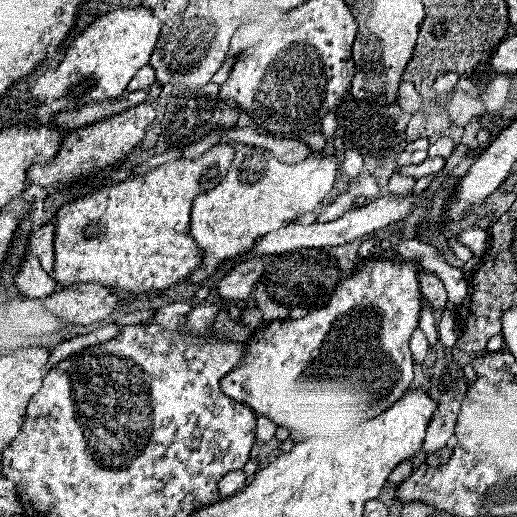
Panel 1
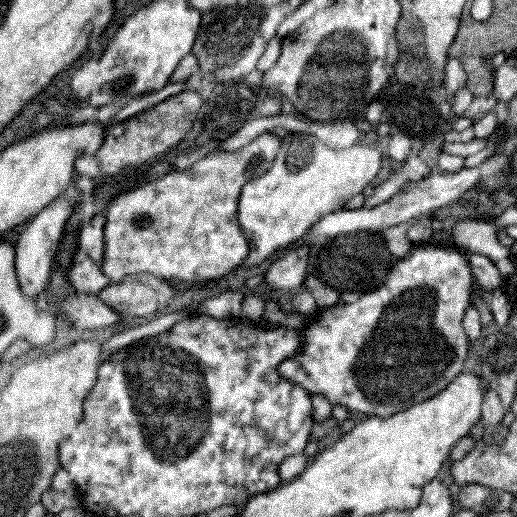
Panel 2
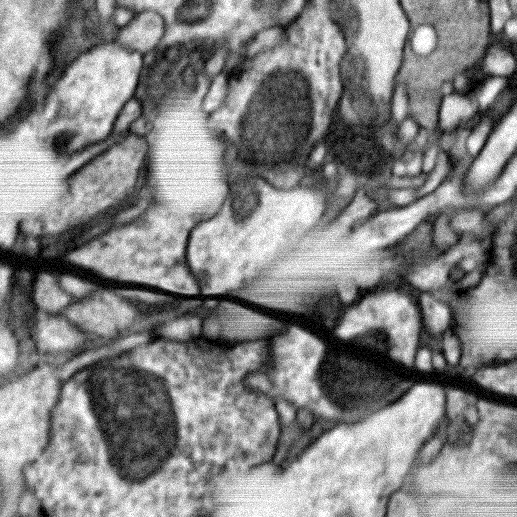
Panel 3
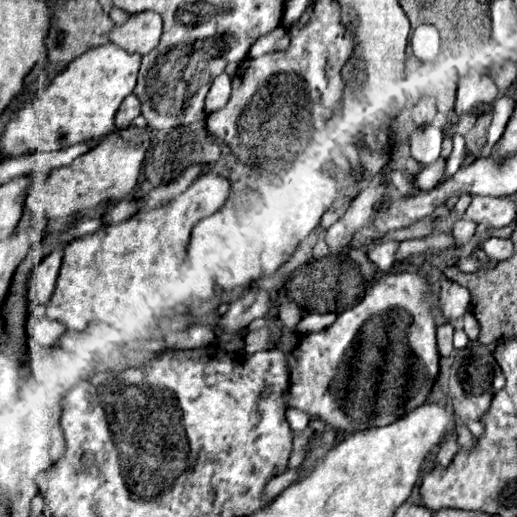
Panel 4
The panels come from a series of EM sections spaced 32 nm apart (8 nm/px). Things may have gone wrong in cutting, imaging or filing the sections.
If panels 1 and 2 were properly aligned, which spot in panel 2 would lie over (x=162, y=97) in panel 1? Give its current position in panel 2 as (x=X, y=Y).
(x=206, y=85)

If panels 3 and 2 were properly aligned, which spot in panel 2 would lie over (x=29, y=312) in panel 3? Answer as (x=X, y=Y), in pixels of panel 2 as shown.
(x=68, y=293)

